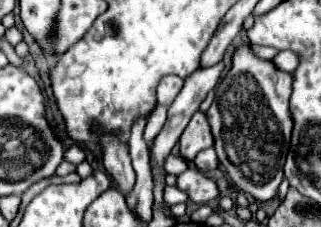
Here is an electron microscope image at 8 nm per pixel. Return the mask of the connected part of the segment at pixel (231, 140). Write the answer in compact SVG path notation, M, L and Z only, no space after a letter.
M248 46L238 48L232 58L232 68L216 86L216 98L208 108L206 116L214 134L214 148L218 152L220 166L224 168L228 180L236 190L254 196L258 202L268 202L276 198L278 186L282 182L282 166L286 158L286 144L292 134L292 118L288 114L288 100L292 94L292 74L280 72L270 60L260 60L252 54Z

